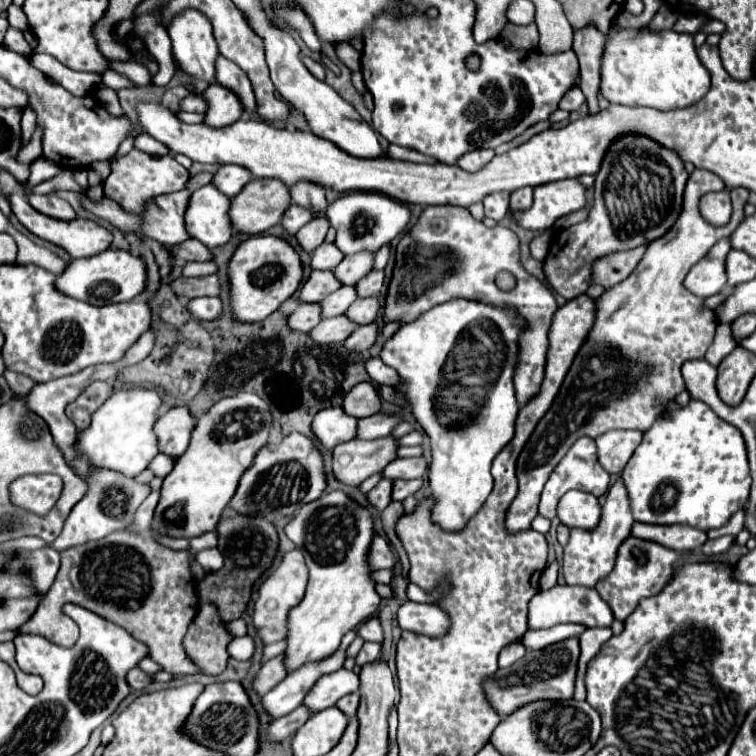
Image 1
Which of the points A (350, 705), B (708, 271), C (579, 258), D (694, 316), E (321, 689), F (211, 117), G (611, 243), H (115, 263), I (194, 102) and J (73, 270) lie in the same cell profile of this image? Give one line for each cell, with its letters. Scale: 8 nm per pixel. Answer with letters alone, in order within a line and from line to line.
A
B
C G
D
E
F
H J
I

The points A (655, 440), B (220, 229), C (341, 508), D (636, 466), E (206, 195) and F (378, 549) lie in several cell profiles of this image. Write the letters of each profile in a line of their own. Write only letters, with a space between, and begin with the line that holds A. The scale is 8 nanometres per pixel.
A D
B E
C
F

